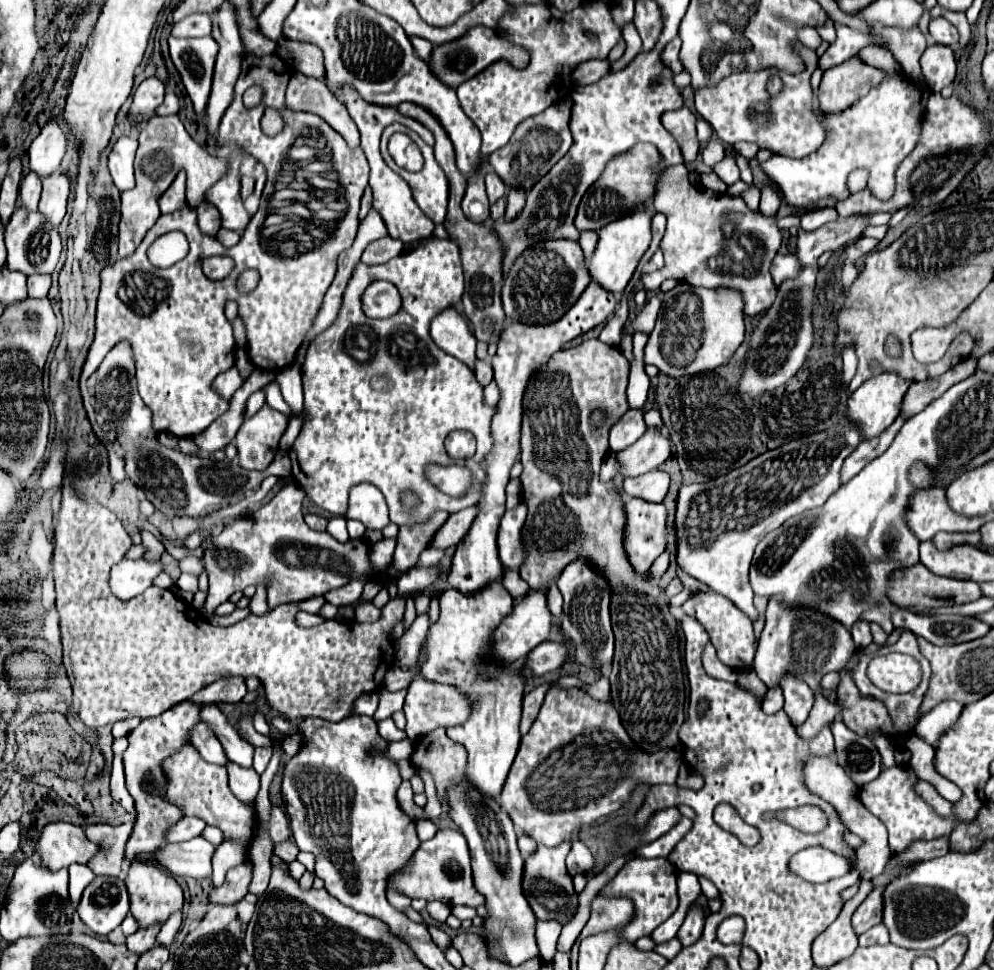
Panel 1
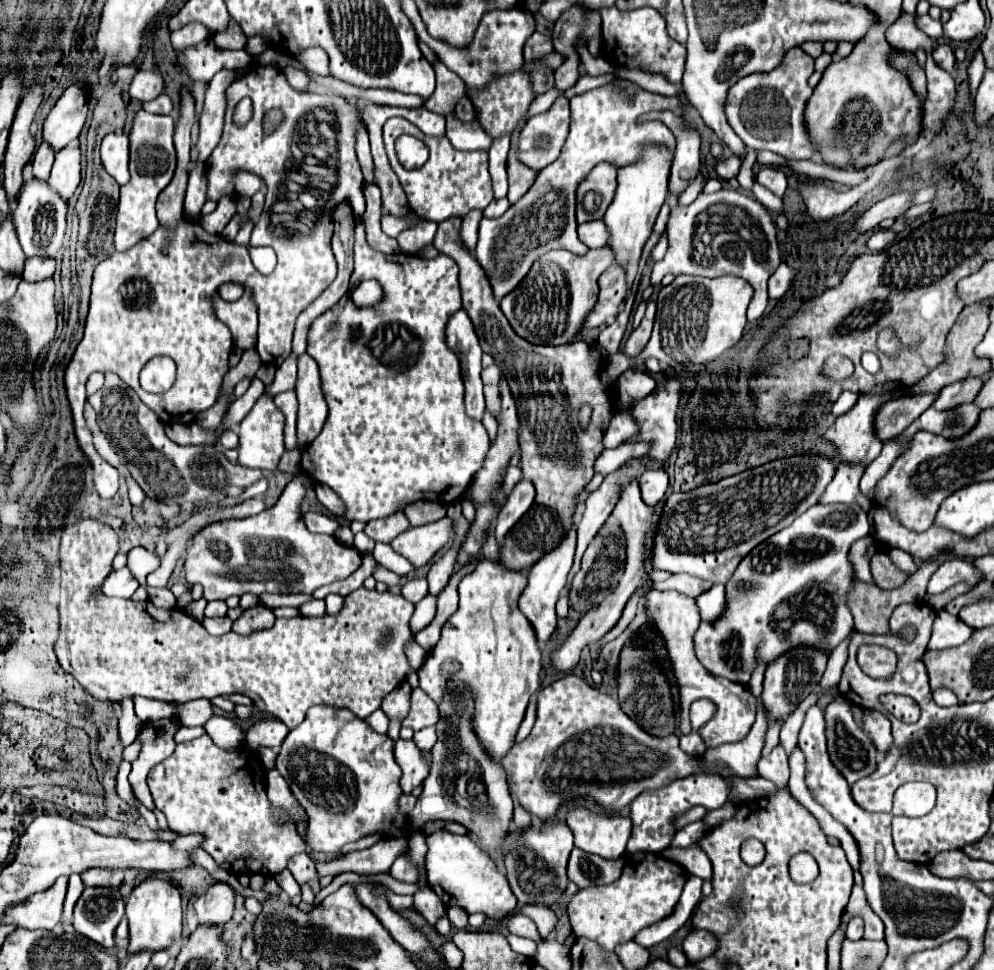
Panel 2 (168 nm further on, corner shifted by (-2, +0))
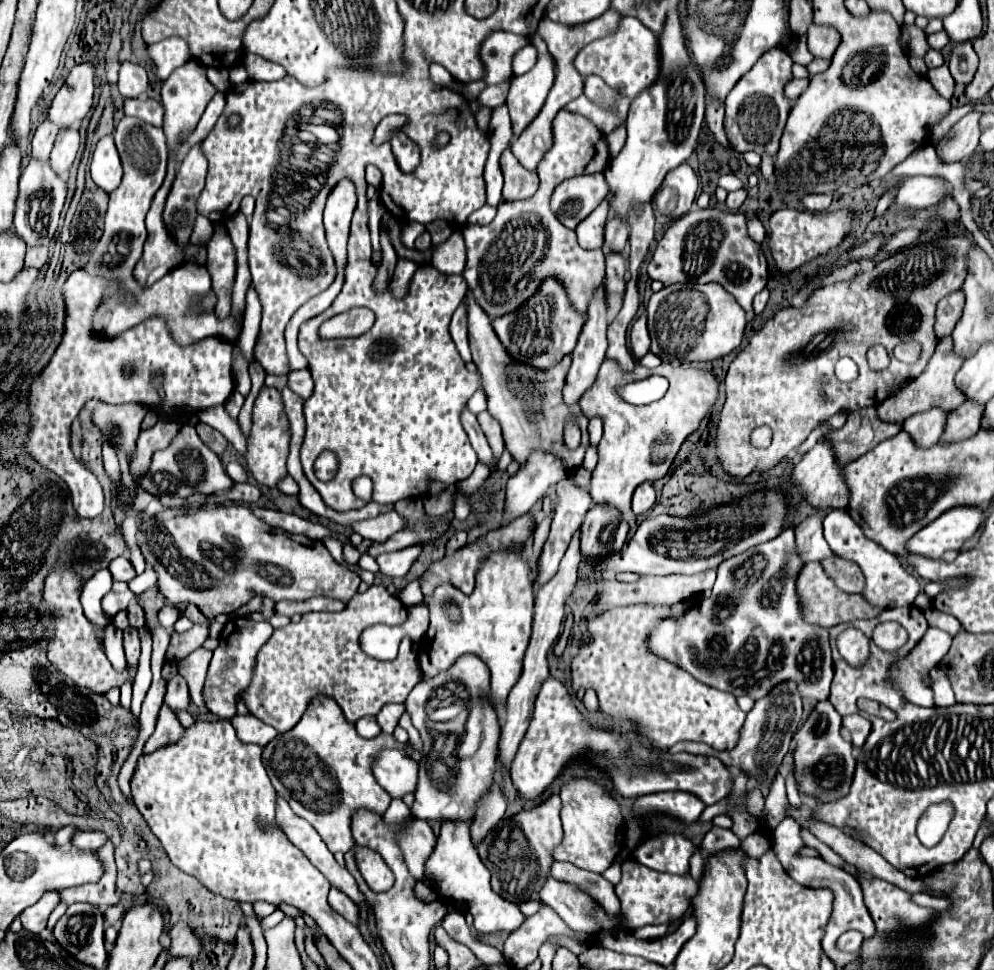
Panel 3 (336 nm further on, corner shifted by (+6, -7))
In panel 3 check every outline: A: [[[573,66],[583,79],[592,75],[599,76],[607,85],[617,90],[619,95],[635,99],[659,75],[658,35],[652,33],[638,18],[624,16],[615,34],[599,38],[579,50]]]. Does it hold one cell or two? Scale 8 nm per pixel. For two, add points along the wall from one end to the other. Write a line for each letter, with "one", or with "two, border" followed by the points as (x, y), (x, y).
A: one

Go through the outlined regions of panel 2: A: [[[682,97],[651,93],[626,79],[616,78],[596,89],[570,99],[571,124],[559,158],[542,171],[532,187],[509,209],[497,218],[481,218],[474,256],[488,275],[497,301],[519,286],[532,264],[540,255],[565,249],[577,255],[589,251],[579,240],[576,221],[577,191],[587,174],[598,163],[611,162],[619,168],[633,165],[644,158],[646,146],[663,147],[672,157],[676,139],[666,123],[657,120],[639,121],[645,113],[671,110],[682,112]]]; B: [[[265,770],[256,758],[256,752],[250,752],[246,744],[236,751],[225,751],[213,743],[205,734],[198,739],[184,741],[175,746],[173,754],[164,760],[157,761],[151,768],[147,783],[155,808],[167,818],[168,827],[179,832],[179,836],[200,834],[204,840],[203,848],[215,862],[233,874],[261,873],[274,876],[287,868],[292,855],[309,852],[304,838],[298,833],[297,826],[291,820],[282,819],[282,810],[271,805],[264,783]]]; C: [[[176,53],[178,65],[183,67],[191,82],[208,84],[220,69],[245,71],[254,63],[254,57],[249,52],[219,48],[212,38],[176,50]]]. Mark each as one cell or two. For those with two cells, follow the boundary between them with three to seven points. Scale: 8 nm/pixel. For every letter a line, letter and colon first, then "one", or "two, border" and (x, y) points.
A: one
B: one
C: one

